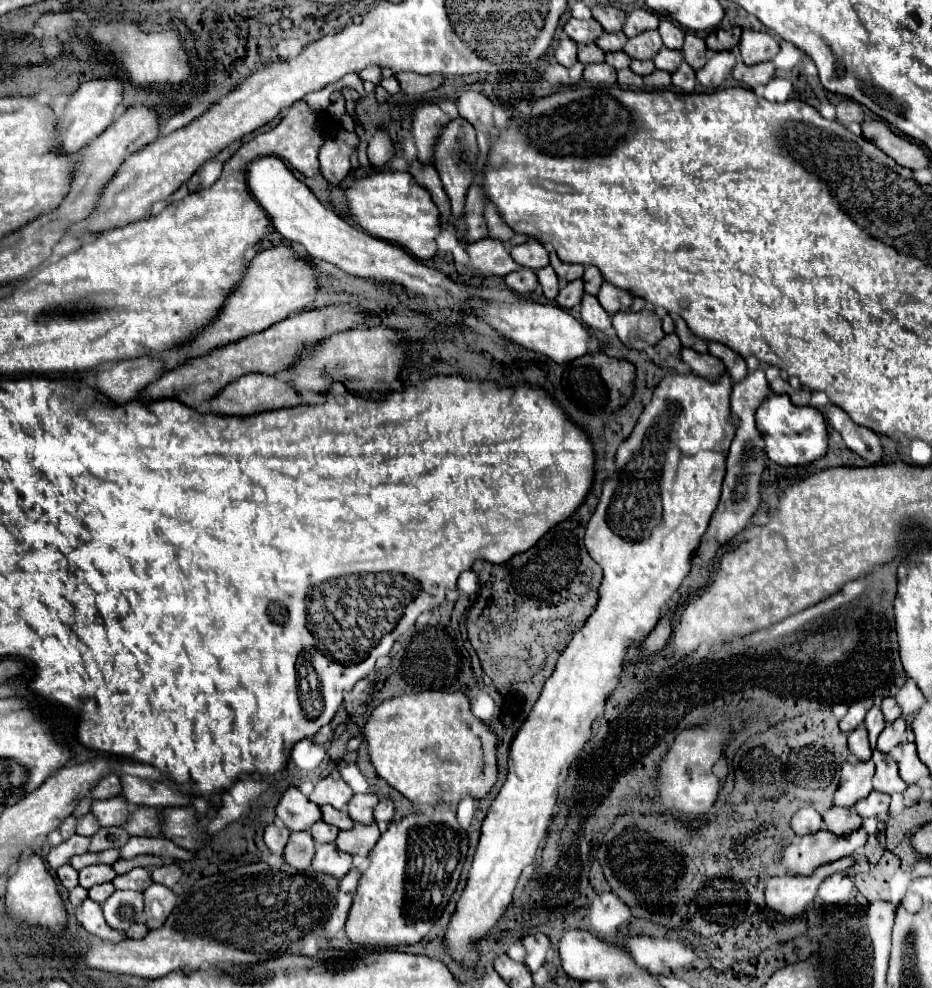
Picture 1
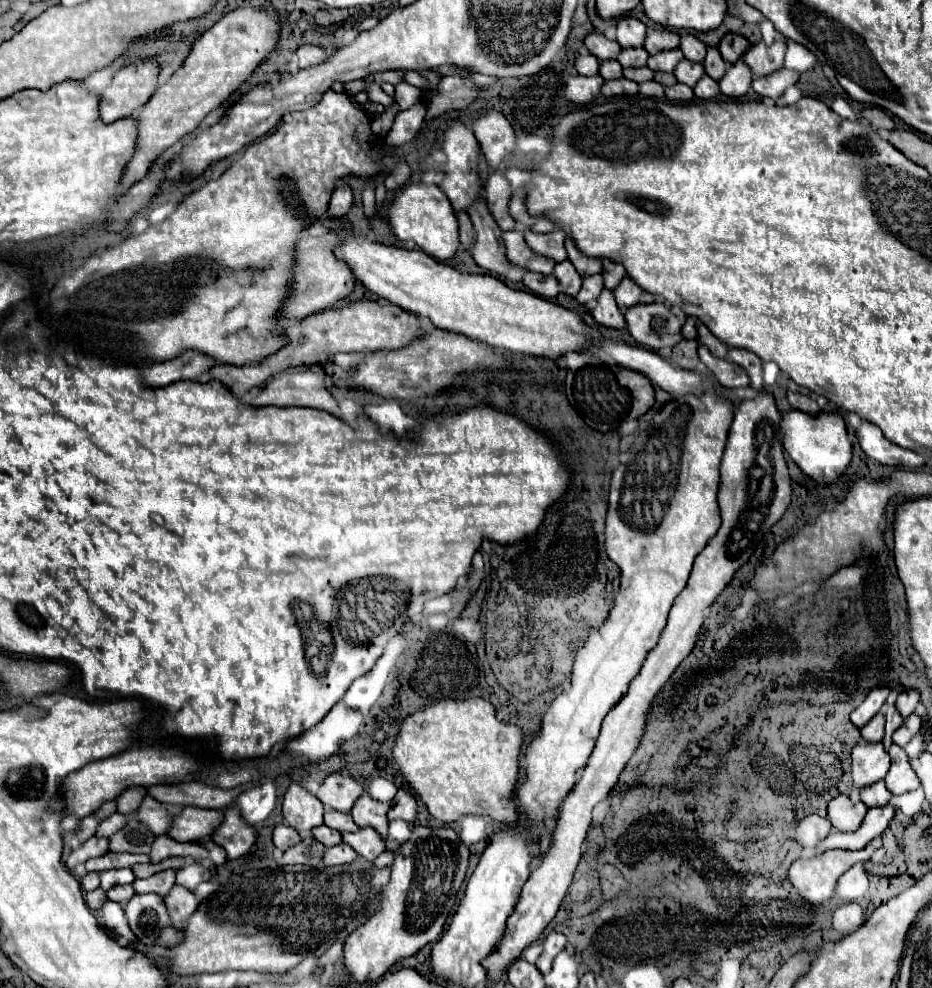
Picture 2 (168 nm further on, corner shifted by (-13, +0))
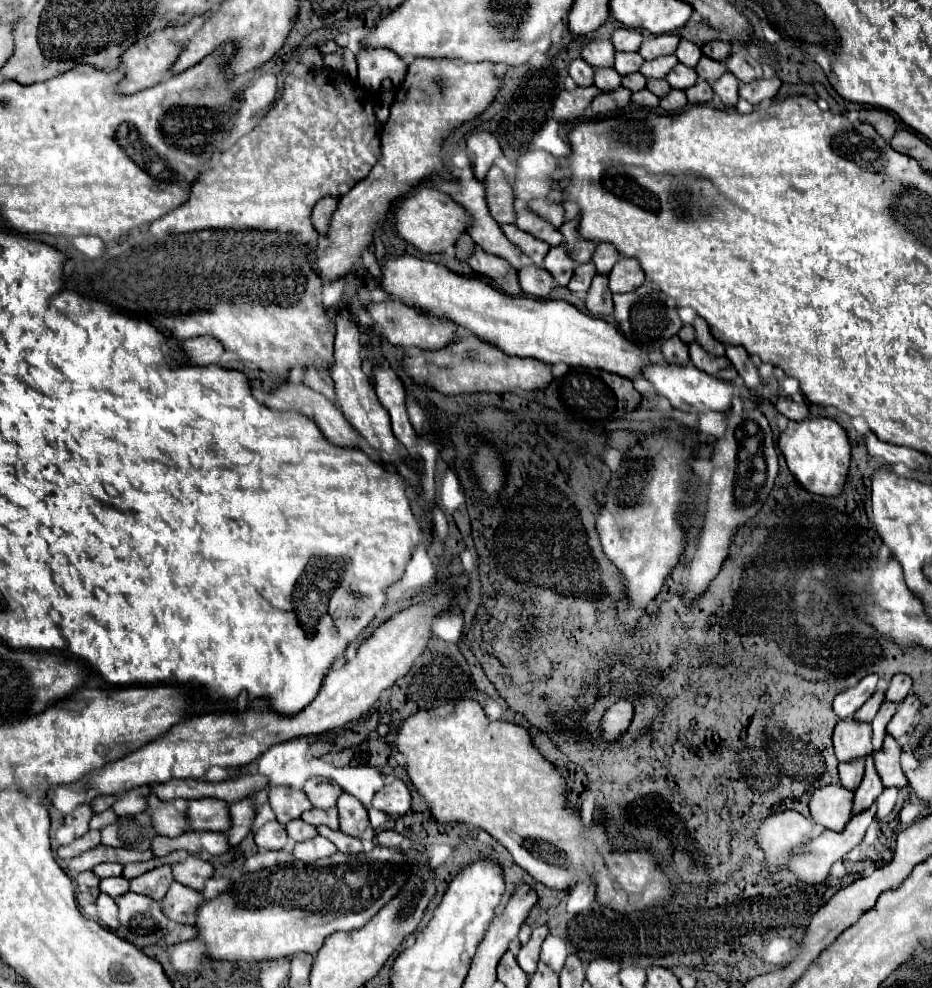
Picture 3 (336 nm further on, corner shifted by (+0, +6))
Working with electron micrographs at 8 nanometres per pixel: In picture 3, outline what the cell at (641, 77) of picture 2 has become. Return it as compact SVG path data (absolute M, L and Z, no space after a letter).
M634 72L634 74L628 74L628 76L622 78L622 86L628 88L630 92L644 90L644 88L646 88L646 78L644 78L640 72Z

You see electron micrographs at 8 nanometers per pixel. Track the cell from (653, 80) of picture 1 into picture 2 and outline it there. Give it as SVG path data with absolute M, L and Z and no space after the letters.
M677 82L675 86L665 88L665 96L667 96L669 100L693 100L693 98L695 98L695 96L693 96L693 90L691 90L689 86L681 84L681 82Z

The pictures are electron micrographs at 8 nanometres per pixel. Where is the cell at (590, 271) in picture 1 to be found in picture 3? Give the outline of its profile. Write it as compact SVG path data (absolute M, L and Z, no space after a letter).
M600 242L600 244L596 246L592 262L596 264L596 270L598 270L600 274L610 274L612 266L614 266L618 260L620 260L620 252L618 252L612 244L608 244L608 242L602 244L602 242Z

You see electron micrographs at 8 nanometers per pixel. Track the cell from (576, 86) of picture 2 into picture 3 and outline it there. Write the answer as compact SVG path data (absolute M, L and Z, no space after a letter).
M588 86L588 88L576 88L572 92L562 90L554 102L554 120L556 122L572 122L572 120L580 120L584 110L590 106L592 98L600 94L600 90L596 86Z

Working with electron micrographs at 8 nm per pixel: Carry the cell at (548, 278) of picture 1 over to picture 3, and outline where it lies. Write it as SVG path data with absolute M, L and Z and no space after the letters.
M564 244L552 246L544 258L544 268L554 276L554 280L560 286L566 286L570 282L570 278L574 274L574 266L576 266L576 262L572 262L572 258L568 256L568 252L564 250Z

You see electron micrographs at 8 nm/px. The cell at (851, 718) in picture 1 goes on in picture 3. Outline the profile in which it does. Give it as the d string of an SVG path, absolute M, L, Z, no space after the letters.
M866 674L856 686L836 694L834 712L838 714L838 718L842 720L852 718L854 712L876 692L876 682L878 682L878 674Z

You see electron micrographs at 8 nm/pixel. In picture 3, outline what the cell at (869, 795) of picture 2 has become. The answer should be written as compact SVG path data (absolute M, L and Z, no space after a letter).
M856 758L856 762L840 762L838 772L840 772L842 786L848 790L856 790L864 776L864 760Z

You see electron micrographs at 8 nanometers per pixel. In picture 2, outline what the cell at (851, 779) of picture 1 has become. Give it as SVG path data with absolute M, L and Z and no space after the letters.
M861 742L851 752L853 758L853 786L865 788L883 780L889 772L889 754L883 750L883 744Z

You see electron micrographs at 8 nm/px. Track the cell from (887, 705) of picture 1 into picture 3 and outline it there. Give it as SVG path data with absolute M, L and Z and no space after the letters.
M896 674L892 680L890 680L890 686L886 690L886 700L892 700L892 702L902 702L908 692L912 688L912 678L906 676L906 674Z

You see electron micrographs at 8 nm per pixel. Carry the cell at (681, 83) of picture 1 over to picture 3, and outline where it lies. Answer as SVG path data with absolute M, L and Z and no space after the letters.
M698 80L696 86L692 86L692 88L686 90L686 96L688 96L690 104L706 104L706 102L710 102L714 98L714 92L712 92L712 88L710 88L708 82Z

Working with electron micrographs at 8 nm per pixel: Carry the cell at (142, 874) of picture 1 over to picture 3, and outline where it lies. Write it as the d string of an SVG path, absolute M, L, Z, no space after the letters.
M168 864L150 870L148 874L142 874L134 880L130 880L130 890L136 894L144 894L150 896L152 900L162 900L170 888L170 884L174 882L172 878L172 868Z

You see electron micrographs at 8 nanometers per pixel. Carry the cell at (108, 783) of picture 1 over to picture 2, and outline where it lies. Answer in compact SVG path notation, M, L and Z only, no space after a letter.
M137 786L137 788L127 788L125 792L121 792L121 796L117 798L117 812L121 814L131 814L139 808L143 796L147 794L147 790L143 786Z

